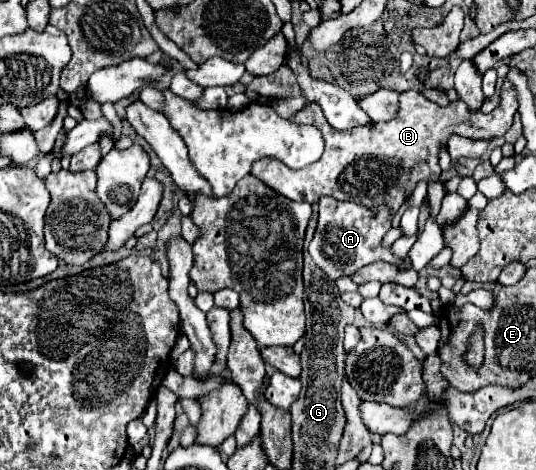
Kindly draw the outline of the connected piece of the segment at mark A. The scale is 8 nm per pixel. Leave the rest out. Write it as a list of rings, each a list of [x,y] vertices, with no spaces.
[[[322,196],[318,206],[320,206],[318,228],[316,228],[314,240],[310,242],[308,252],[310,252],[312,260],[332,280],[336,280],[340,276],[350,276],[358,268],[362,268],[366,264],[372,264],[376,260],[398,264],[392,250],[382,246],[382,238],[392,226],[390,214],[388,214],[386,208],[378,208],[378,212],[376,212],[376,210],[370,210],[370,208],[362,208],[362,206],[354,204],[354,202],[334,200],[330,196]]]

